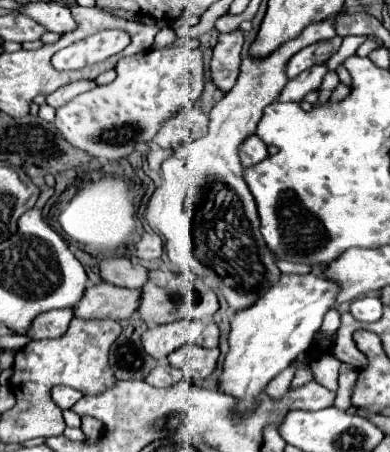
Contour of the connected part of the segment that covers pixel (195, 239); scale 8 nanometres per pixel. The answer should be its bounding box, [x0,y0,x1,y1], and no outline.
[155,20,335,314]

